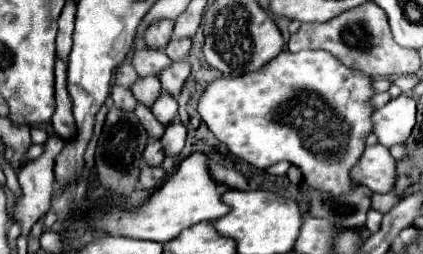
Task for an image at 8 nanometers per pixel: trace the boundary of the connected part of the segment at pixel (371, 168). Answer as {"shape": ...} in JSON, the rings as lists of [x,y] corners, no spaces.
{"shape":[[[382,144],[368,146],[364,156],[360,158],[360,164],[356,164],[356,168],[352,170],[352,178],[372,192],[392,192],[396,186],[396,162],[390,156],[388,148],[384,148]]]}

